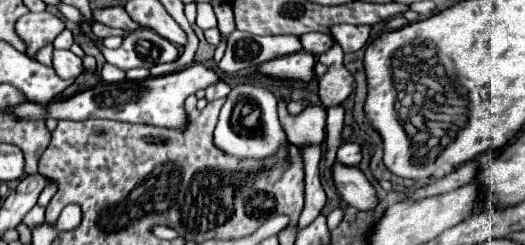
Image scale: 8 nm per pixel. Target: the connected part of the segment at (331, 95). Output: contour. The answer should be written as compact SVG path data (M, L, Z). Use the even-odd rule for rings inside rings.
M335 45L331 51L325 51L321 63L327 65L327 73L319 77L319 99L325 107L339 105L353 91L353 75L343 65L341 47Z

